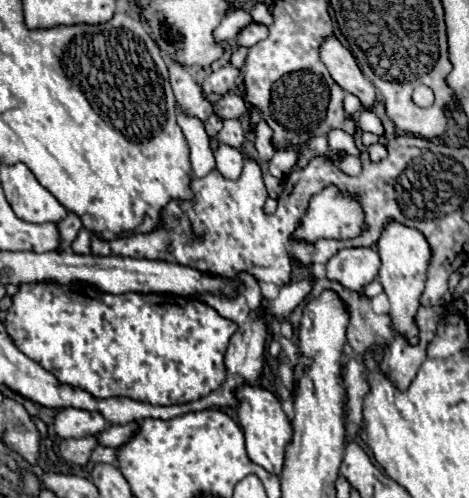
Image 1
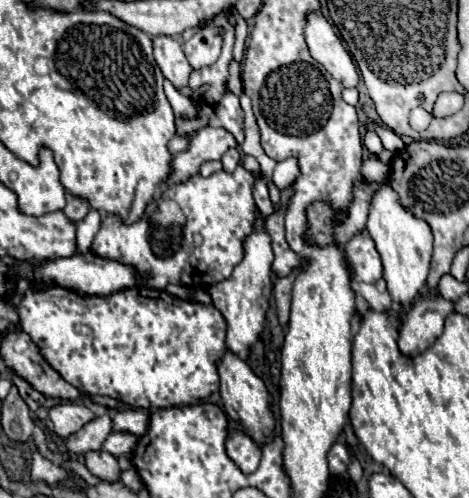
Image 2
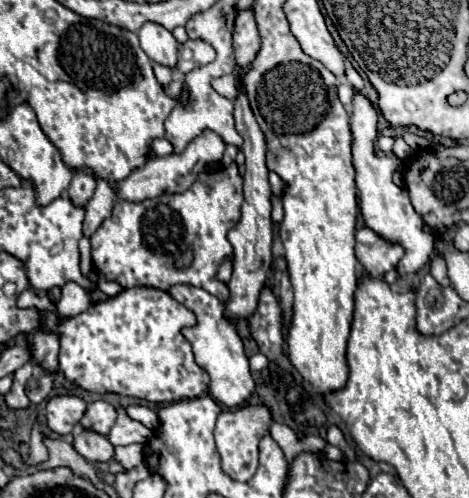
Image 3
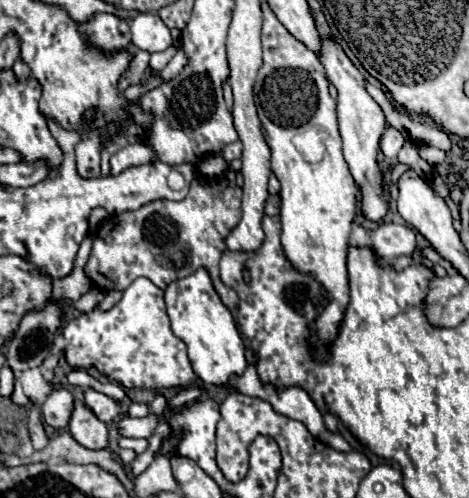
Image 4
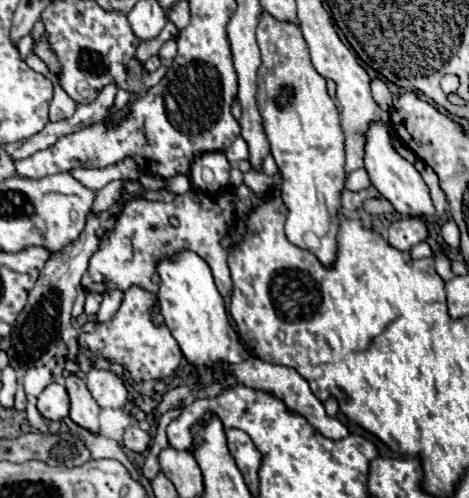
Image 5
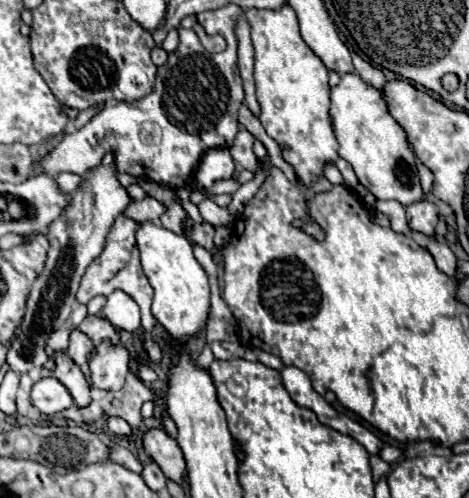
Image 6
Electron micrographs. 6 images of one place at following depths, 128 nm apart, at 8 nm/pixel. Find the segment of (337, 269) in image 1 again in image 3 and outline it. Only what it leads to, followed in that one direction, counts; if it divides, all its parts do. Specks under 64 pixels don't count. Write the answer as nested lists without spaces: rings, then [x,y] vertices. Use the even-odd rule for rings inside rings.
[[[360,228],[356,232],[356,256],[366,276],[382,278],[404,256],[404,248],[396,242],[388,242],[370,228]]]

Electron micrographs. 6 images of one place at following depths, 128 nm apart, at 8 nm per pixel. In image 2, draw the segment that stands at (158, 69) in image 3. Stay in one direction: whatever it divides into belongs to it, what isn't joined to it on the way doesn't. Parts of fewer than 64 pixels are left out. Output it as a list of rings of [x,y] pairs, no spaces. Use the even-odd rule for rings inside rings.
[[[164,80],[164,92],[172,104],[172,110],[176,116],[196,116],[196,106],[194,102],[188,98],[188,96],[182,96],[174,86],[172,82]]]

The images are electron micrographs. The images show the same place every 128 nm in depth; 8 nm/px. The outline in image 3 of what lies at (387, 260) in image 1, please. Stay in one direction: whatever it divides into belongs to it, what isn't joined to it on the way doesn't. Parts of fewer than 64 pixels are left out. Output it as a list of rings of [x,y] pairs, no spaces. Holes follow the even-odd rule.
[[[356,88],[352,96],[350,108],[350,132],[352,132],[352,164],[356,172],[356,188],[360,192],[360,210],[368,228],[386,240],[400,242],[406,250],[404,258],[398,262],[398,274],[416,274],[424,264],[428,264],[434,254],[434,238],[424,232],[422,218],[410,204],[406,188],[400,188],[392,182],[392,174],[396,172],[400,160],[394,158],[378,158],[376,156],[376,128],[378,128],[378,112],[372,102],[362,96]]]

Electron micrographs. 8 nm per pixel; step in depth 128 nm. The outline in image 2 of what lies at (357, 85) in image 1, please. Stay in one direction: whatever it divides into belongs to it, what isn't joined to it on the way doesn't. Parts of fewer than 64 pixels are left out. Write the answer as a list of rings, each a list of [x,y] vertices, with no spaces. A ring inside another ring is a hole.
[[[308,12],[304,26],[304,40],[310,56],[320,62],[342,86],[350,88],[358,84],[356,66],[334,34],[334,28],[322,16],[322,12]]]

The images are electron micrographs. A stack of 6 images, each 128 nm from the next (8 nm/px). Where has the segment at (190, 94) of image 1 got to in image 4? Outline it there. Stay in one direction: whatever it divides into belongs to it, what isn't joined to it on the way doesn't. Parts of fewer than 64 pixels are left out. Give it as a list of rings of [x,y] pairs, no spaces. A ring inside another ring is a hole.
[[[142,12],[130,22],[132,44],[146,52],[160,52],[172,44],[170,28],[162,22],[158,14]]]

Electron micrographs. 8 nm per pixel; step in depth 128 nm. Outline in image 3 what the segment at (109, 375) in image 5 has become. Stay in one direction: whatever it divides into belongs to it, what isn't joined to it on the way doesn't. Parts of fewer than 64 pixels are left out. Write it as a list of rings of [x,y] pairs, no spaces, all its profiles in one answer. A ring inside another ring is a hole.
[[[96,400],[96,402],[90,402],[82,420],[80,420],[80,426],[84,428],[92,428],[94,432],[100,432],[100,434],[108,434],[112,424],[116,422],[116,410],[112,404],[104,402],[104,400]]]

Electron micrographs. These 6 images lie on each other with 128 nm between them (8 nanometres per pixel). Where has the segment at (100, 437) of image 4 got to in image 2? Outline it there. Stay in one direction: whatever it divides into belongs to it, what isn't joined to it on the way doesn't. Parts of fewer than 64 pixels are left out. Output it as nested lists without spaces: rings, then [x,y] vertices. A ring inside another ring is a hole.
[[[90,450],[84,454],[86,458],[86,468],[106,480],[106,482],[114,482],[120,478],[120,466],[118,466],[118,460],[110,454],[110,452],[104,452],[104,450]]]

